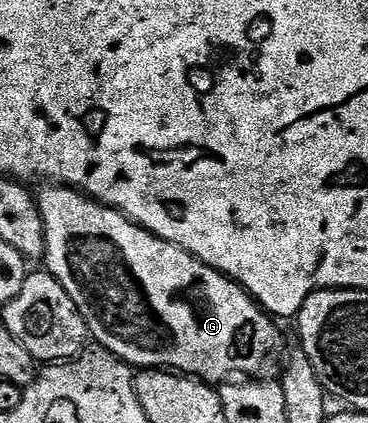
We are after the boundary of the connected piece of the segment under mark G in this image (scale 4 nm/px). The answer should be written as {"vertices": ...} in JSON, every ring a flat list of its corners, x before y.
{"vertices":[[52,183,38,193,38,202,41,209,41,216,44,219,45,249,47,272,62,283,66,295,74,299,74,303,80,309,82,319,88,324,88,332,91,340,99,348,106,349,122,361,127,361,133,367,159,367,162,370,175,371,178,374,185,374,191,378,199,379,207,383,224,383,229,380,231,373,239,369,245,369,245,374,252,375,256,368,271,355,279,343,280,337,276,334,277,322,267,312,261,310,255,297,250,296,245,289,230,278,219,273,217,269,211,269,206,263,202,263,194,255,190,255,182,247,154,235,148,229,131,221,126,214,118,209,111,209,108,205,101,205,99,201,92,200,81,190,73,189,59,183]]}

